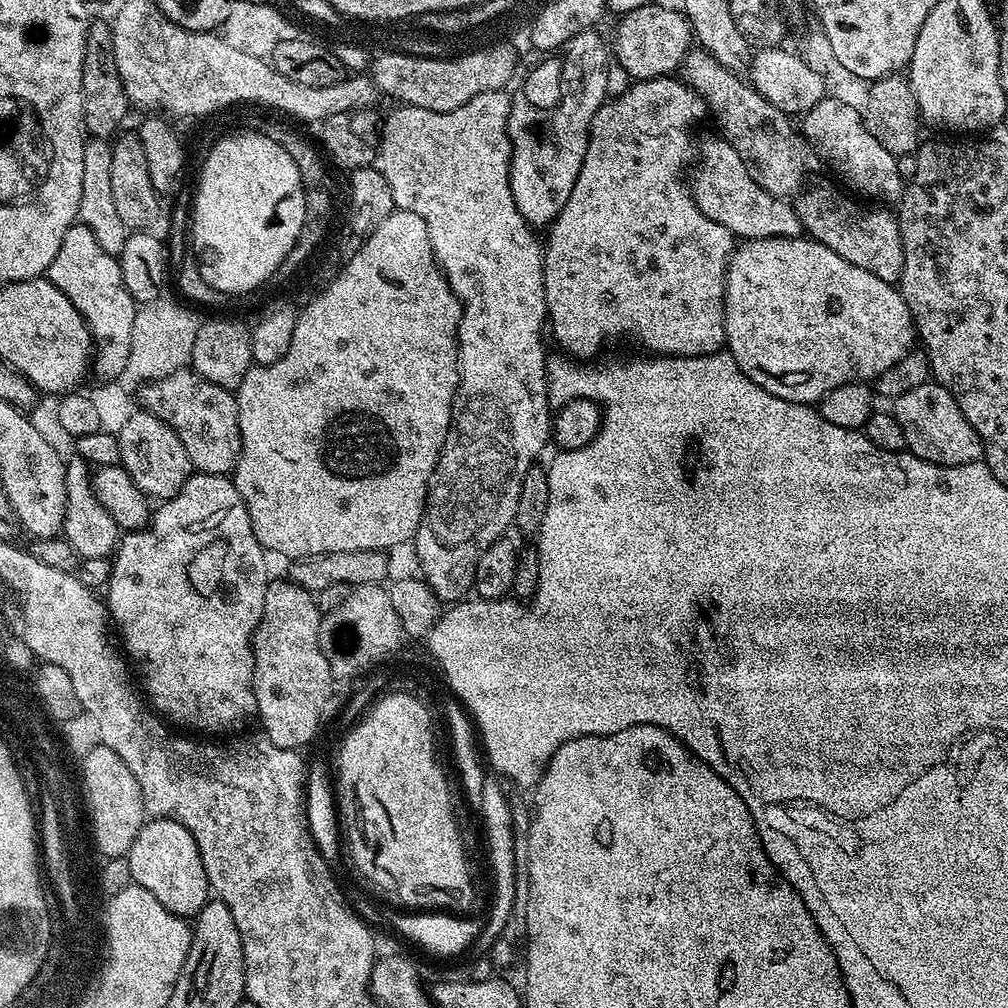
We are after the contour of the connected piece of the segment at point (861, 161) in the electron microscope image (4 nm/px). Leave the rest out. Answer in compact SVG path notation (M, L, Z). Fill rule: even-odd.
M825 96L800 120L800 132L809 147L832 164L856 190L872 198L897 199L904 181L898 174L897 157L866 130L861 111L842 101Z

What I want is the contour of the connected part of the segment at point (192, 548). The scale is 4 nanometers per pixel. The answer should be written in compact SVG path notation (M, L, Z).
M196 472L189 476L188 481L182 486L182 490L178 495L163 501L157 508L160 509L157 512L155 509L151 513L148 523L143 528L129 531L125 535L128 537L125 540L123 537L116 545L116 550L111 557L108 570L106 611L114 628L120 631L120 636L124 639L125 649L123 648L123 651L129 657L132 655L138 663L145 664L148 667L144 672L145 689L143 688L143 691L146 693L146 696L146 691L148 691L149 697L147 696L147 699L150 701L151 707L165 721L171 722L173 725L181 724L184 727L181 729L191 730L196 734L224 732L227 728L232 728L235 724L242 723L248 715L253 715L256 712L256 695L252 685L254 662L256 659L252 653L252 634L256 631L258 622L262 618L266 590L270 583L268 564L264 561L266 550L258 542L258 538L252 529L250 514L238 494L238 490L233 486L231 479L227 475L211 476L205 472Z

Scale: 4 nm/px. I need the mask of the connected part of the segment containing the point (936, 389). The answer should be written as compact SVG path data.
M935 382L922 386L914 386L914 390L906 390L906 394L895 397L890 411L895 416L898 426L902 426L902 434L906 434L907 451L919 460L942 466L958 466L959 464L975 464L983 457L984 445L980 443L978 434L970 422L966 422L966 414L954 402L954 398L944 387Z

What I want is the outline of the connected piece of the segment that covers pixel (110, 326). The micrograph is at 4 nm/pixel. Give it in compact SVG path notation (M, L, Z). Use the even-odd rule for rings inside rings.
M72 224L66 230L66 238L62 238L62 246L58 254L54 254L54 262L50 262L46 279L82 314L86 326L92 331L95 351L104 360L119 360L124 362L131 350L131 335L134 334L134 318L137 303L132 299L130 290L122 282L122 270L117 257L106 254L94 234L84 224Z

